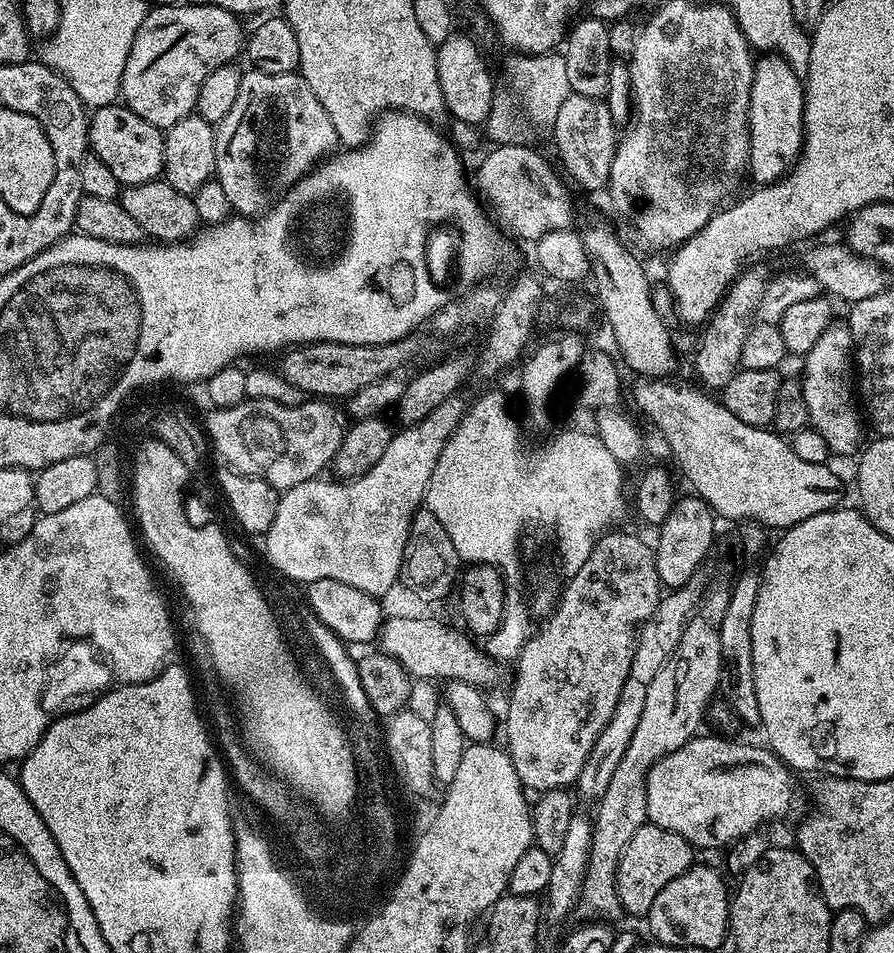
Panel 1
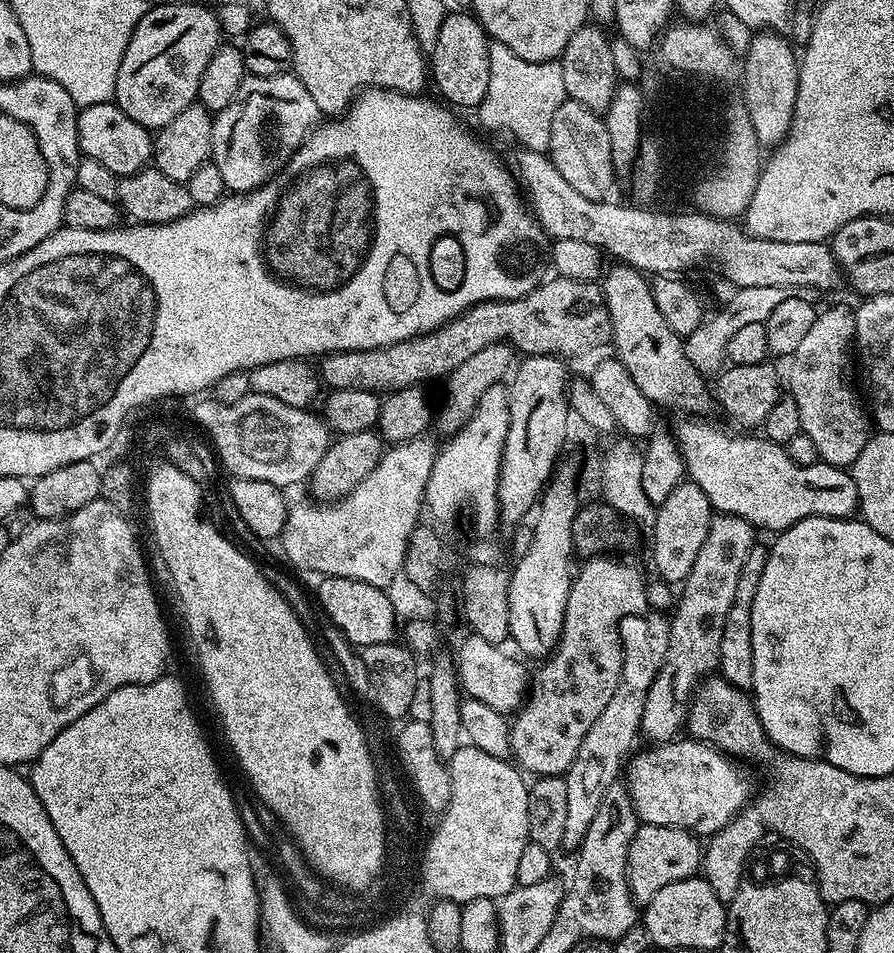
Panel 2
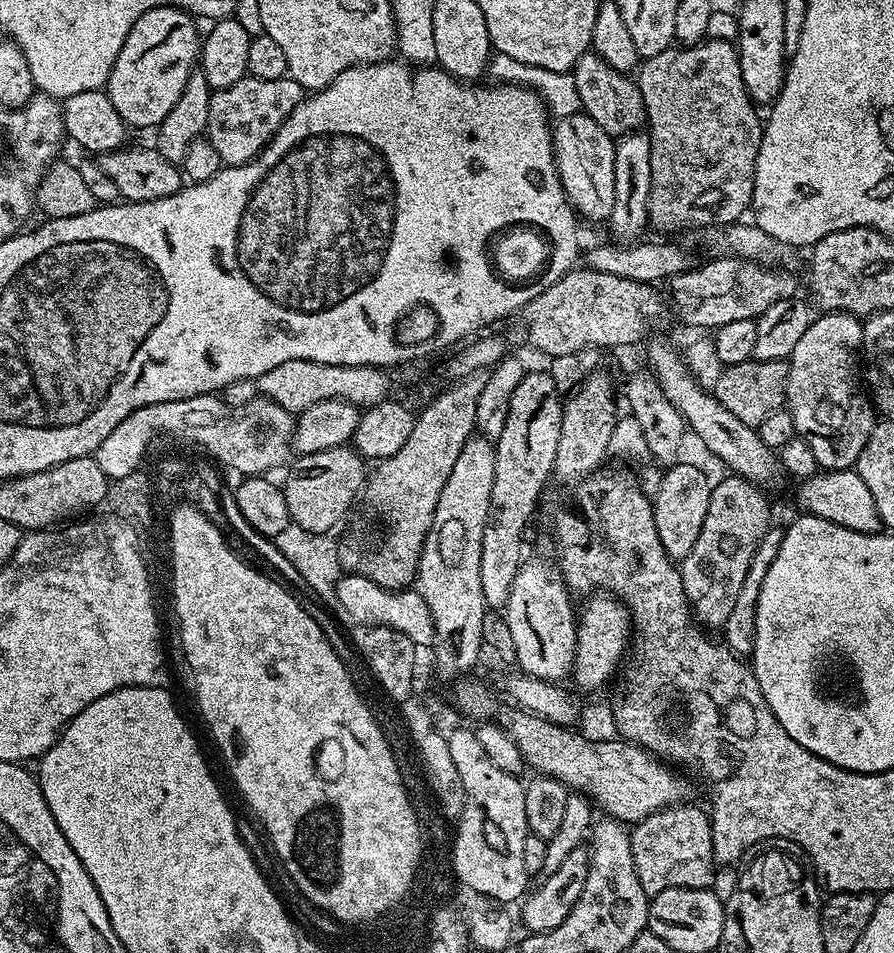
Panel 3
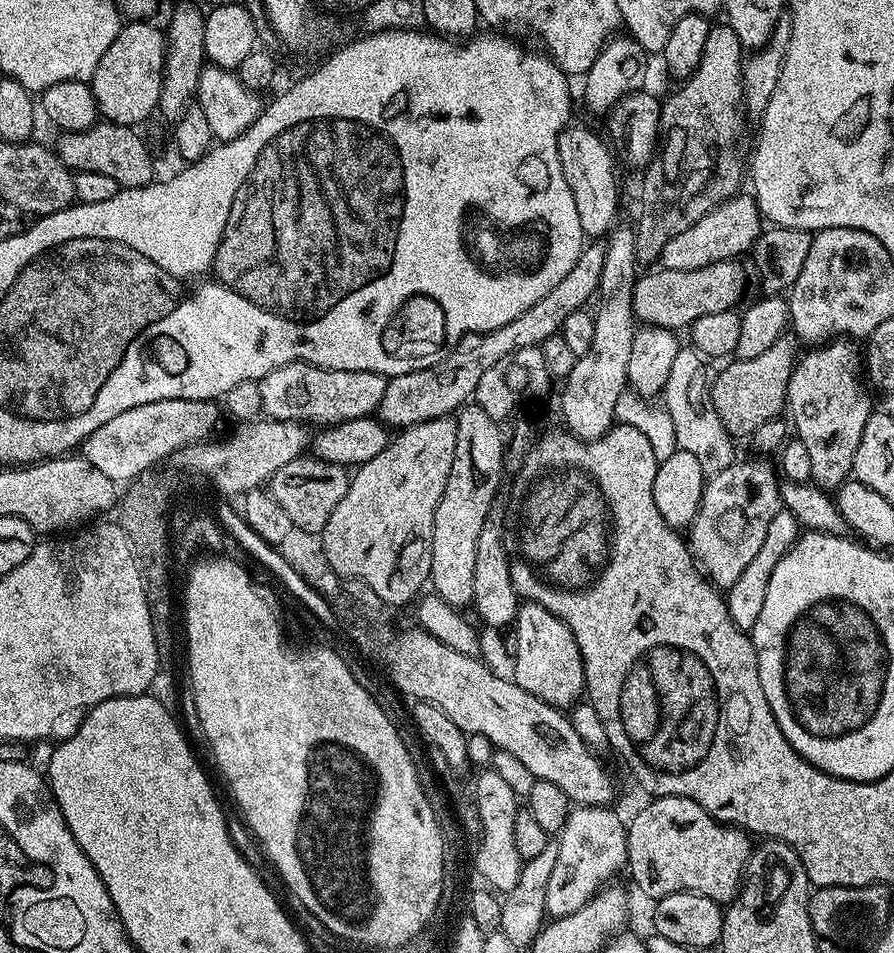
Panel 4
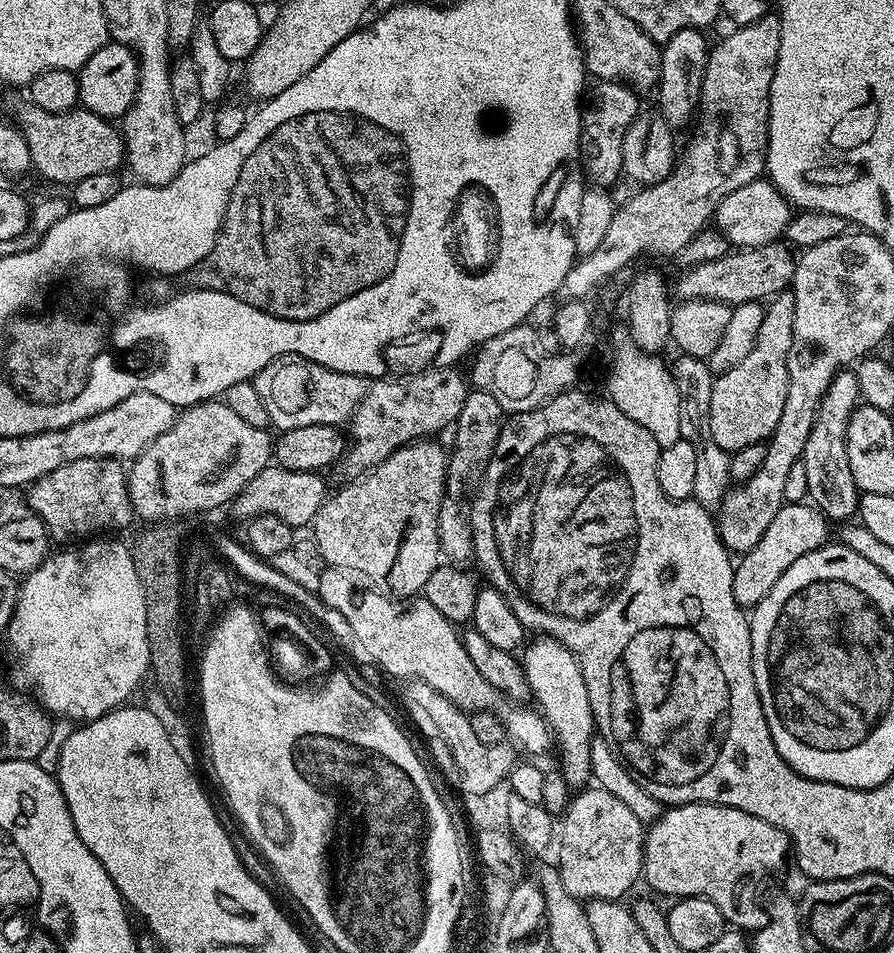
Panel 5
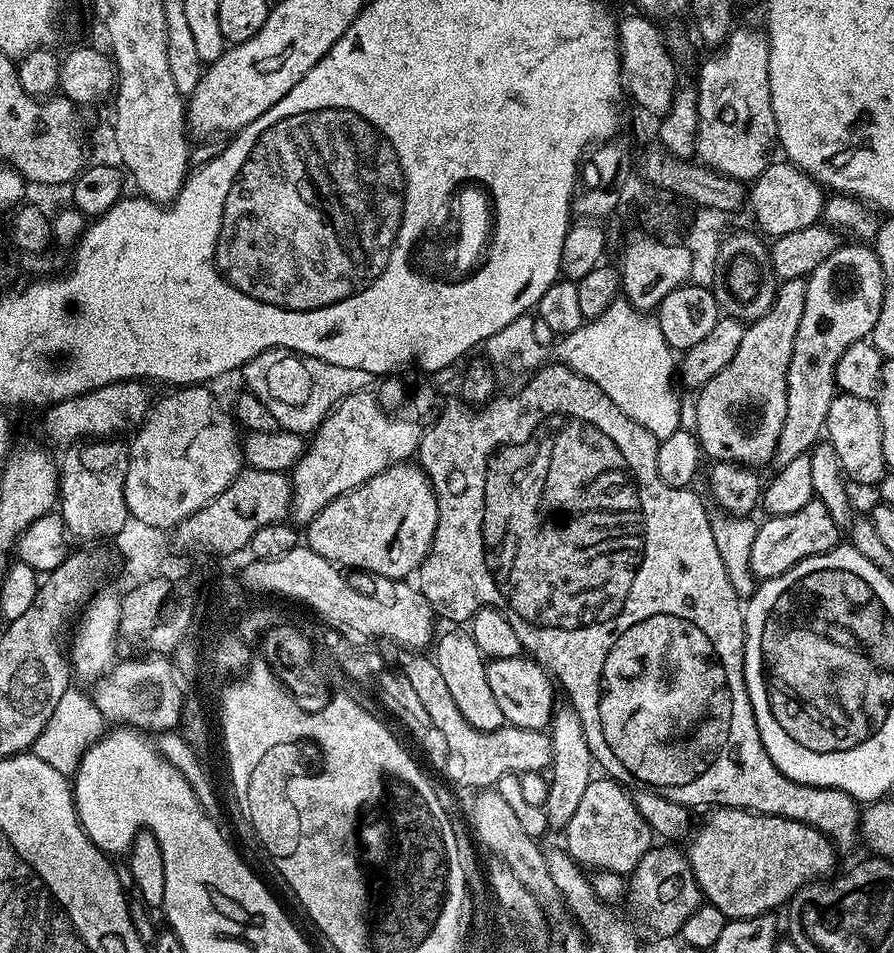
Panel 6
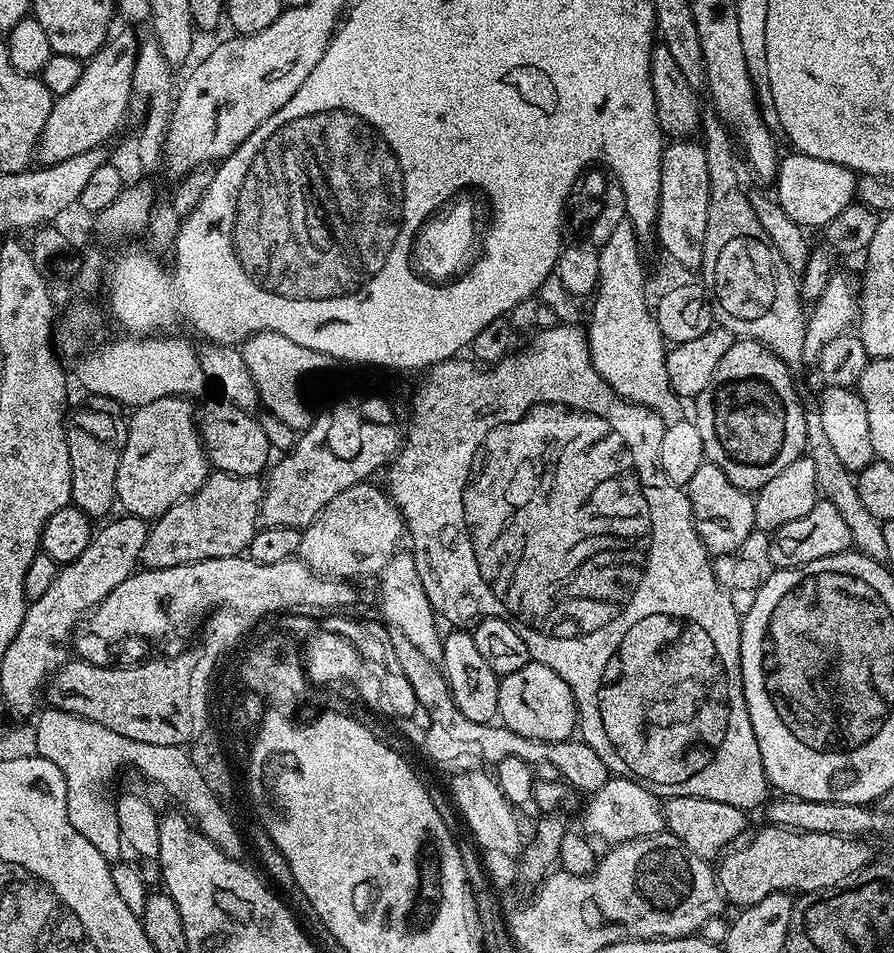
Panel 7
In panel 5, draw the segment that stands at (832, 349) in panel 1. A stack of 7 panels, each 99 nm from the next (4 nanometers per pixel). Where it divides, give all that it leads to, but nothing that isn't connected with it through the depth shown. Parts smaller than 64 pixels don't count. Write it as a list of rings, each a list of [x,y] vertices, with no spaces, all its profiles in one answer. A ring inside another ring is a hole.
[[[850,370],[838,372],[820,400],[814,426],[811,427],[800,459],[800,463],[806,468],[807,497],[832,522],[849,521],[859,511],[860,491],[851,473],[845,442],[849,414],[858,406],[859,397],[855,373]]]

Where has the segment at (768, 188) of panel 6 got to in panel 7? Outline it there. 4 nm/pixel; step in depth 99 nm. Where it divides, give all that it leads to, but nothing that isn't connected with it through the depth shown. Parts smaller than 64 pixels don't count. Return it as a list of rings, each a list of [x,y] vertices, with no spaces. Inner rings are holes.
[[[793,151],[779,161],[774,181],[774,199],[784,213],[801,229],[816,228],[822,230],[841,210],[856,197],[857,173],[846,166],[826,162],[822,158],[810,158],[806,154]]]

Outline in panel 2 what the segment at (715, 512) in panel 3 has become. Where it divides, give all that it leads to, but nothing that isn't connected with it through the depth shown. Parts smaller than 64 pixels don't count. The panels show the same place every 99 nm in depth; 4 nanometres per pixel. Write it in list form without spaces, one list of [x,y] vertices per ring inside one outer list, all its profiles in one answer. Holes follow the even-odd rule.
[[[713,515],[712,525],[706,534],[706,542],[702,542],[702,551],[698,553],[694,566],[690,566],[690,574],[684,579],[678,592],[678,603],[675,605],[676,616],[671,617],[670,646],[666,650],[664,665],[660,667],[659,674],[650,686],[650,694],[646,694],[646,710],[642,710],[640,730],[643,739],[648,739],[648,742],[653,745],[667,744],[685,731],[688,722],[688,706],[696,689],[705,678],[711,677],[717,671],[722,646],[722,626],[726,626],[726,614],[730,610],[730,602],[734,602],[734,590],[738,586],[742,566],[746,566],[746,557],[757,542],[757,529],[741,516]]]

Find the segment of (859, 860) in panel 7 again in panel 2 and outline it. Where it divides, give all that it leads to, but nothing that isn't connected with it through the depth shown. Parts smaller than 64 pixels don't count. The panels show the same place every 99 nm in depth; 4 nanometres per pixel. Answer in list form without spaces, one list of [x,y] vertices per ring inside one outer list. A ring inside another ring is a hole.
[[[640,824],[634,834],[634,842],[630,842],[628,855],[628,885],[637,905],[648,904],[662,886],[697,875],[702,868],[702,847],[699,843],[701,841],[684,828]]]

